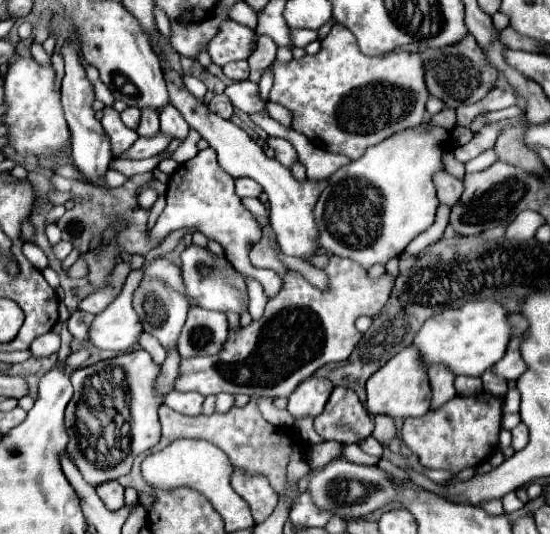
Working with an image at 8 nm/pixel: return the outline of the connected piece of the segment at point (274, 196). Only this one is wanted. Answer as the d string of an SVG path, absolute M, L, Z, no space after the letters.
M166 81L166 85L168 85L172 105L182 113L186 123L192 129L196 129L202 135L202 139L206 139L210 143L212 149L216 149L220 167L232 177L250 177L250 179L258 181L262 185L262 189L268 193L270 225L278 237L278 245L280 245L282 253L290 255L290 257L298 257L298 259L308 259L308 257L316 255L320 245L316 245L318 233L316 233L316 221L314 221L314 205L316 205L320 193L324 191L326 181L310 181L310 179L306 179L302 183L296 181L284 165L280 165L276 159L268 159L264 155L264 149L258 147L256 141L252 141L244 129L240 129L232 121L222 119L220 115L212 113L208 109L208 105L202 99L196 99L186 87L176 87L170 81Z

